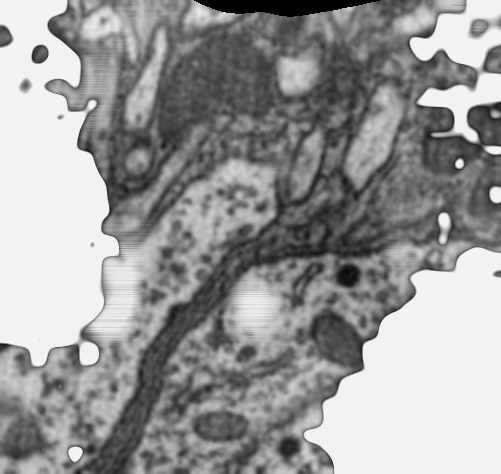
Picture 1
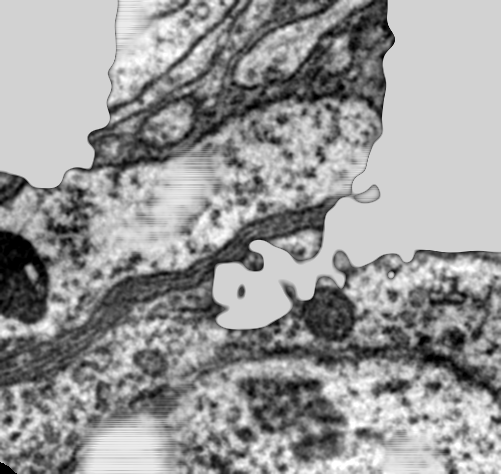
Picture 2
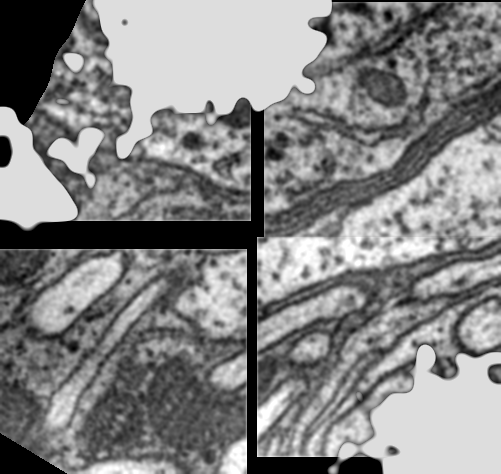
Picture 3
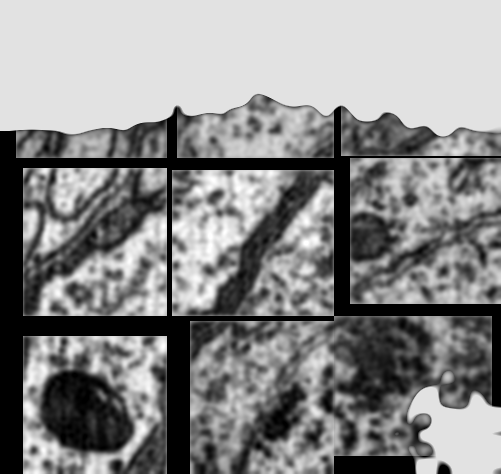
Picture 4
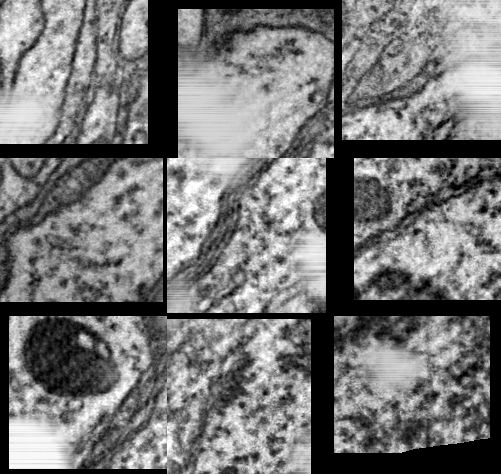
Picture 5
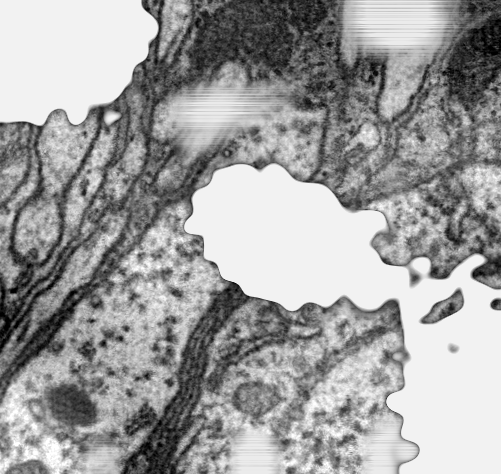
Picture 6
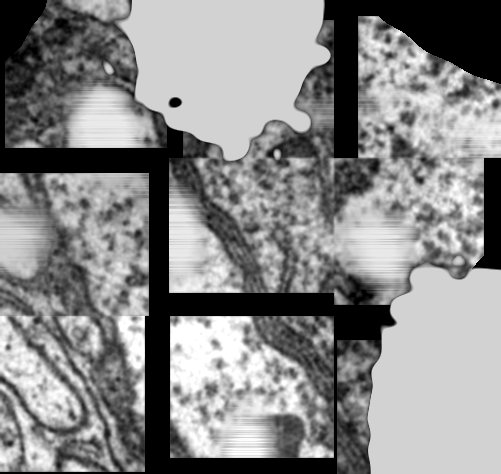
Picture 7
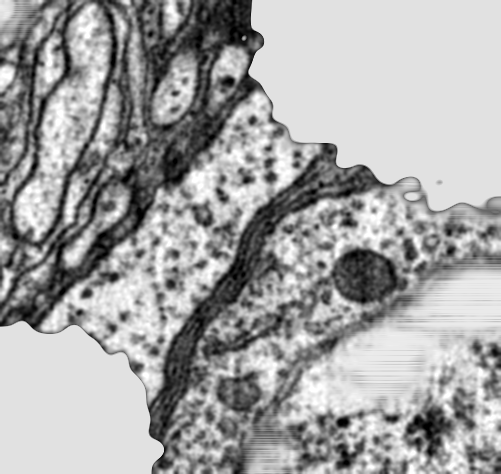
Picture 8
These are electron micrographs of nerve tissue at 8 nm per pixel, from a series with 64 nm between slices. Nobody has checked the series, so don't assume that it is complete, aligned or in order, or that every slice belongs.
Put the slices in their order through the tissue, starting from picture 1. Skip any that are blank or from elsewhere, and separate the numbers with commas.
1, 3, 6, 8, 7, 2, 5, 4

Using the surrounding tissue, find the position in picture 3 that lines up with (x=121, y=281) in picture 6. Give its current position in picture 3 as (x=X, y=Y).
(x=433, y=244)

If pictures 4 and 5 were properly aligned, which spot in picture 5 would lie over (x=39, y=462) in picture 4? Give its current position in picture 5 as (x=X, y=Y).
(x=24, y=409)

